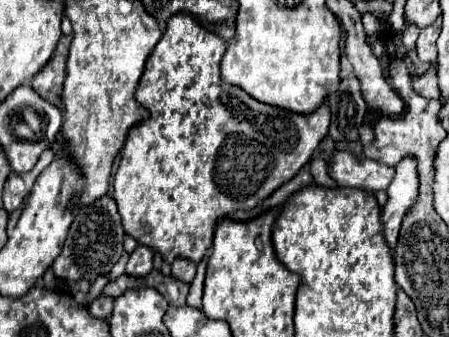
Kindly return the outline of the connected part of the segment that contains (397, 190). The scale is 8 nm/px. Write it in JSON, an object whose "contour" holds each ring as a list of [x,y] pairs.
{"contour":[[[405,157],[395,167],[395,171],[397,171],[395,179],[391,181],[391,185],[387,189],[389,201],[387,201],[387,205],[383,207],[383,213],[381,213],[383,235],[385,235],[385,241],[391,247],[391,251],[395,251],[401,221],[403,221],[405,213],[411,209],[411,205],[415,203],[417,189],[419,189],[419,179],[417,179],[417,173],[415,173],[415,159]]]}

